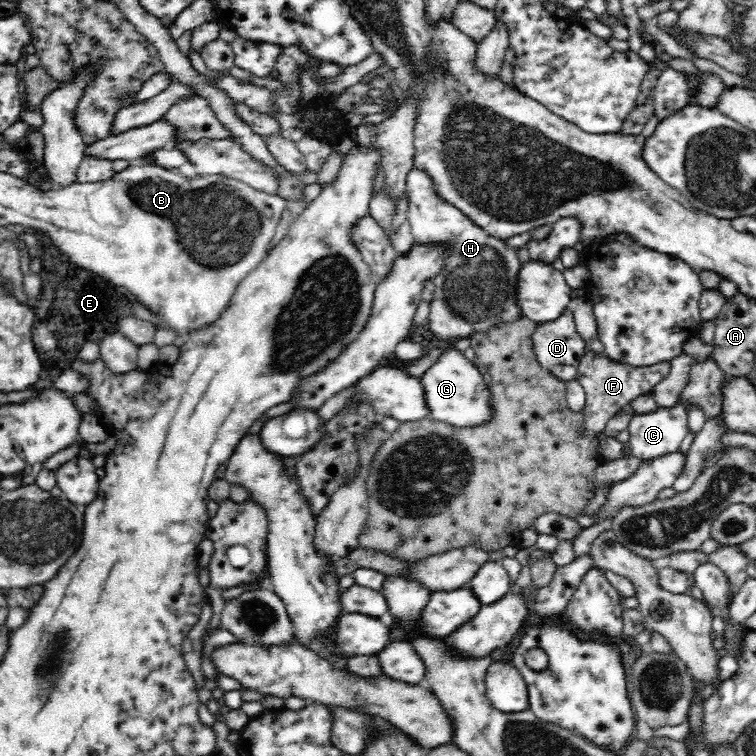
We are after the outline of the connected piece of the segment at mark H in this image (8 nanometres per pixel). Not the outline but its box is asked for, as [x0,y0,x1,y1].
[405,165,522,343]

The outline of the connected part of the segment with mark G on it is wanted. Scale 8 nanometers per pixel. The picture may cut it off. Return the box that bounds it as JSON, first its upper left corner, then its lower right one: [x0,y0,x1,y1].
[421,347,493,429]

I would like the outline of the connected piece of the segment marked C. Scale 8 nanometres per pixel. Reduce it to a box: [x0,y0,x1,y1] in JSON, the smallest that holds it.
[628,405,690,461]

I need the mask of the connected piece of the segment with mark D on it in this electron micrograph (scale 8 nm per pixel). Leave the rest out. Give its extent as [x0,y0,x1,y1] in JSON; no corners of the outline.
[531,307,588,380]

